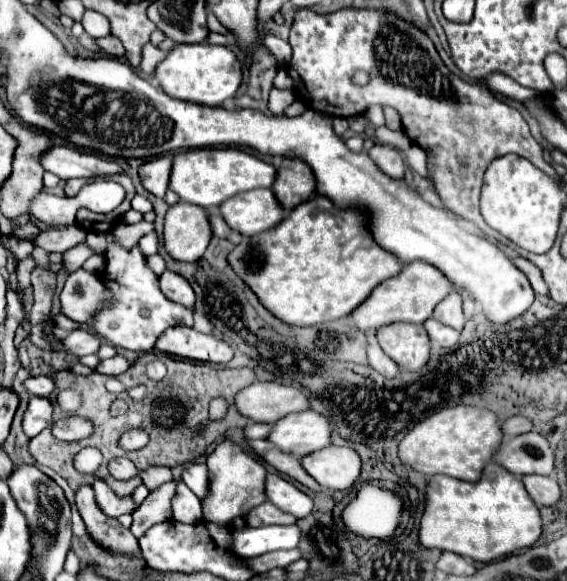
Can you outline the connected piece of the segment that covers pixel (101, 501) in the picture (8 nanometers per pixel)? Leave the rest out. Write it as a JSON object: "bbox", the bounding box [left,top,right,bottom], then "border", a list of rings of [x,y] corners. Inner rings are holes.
{"bbox":[94,479,136,517],"border":[[[96,479],[94,481],[94,491],[96,491],[96,501],[100,505],[100,509],[108,515],[108,517],[120,517],[124,513],[134,513],[136,511],[136,503],[132,499],[132,495],[126,497],[118,497],[106,481]]]}

